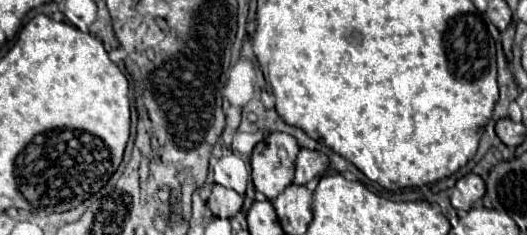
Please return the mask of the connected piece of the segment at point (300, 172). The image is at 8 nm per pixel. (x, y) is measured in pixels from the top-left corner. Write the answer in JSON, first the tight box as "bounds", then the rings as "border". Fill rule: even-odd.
{"bounds":[294,148,328,184],"border":[[[302,148],[296,160],[294,184],[308,184],[310,180],[322,176],[328,170],[328,156],[318,150]]]}

